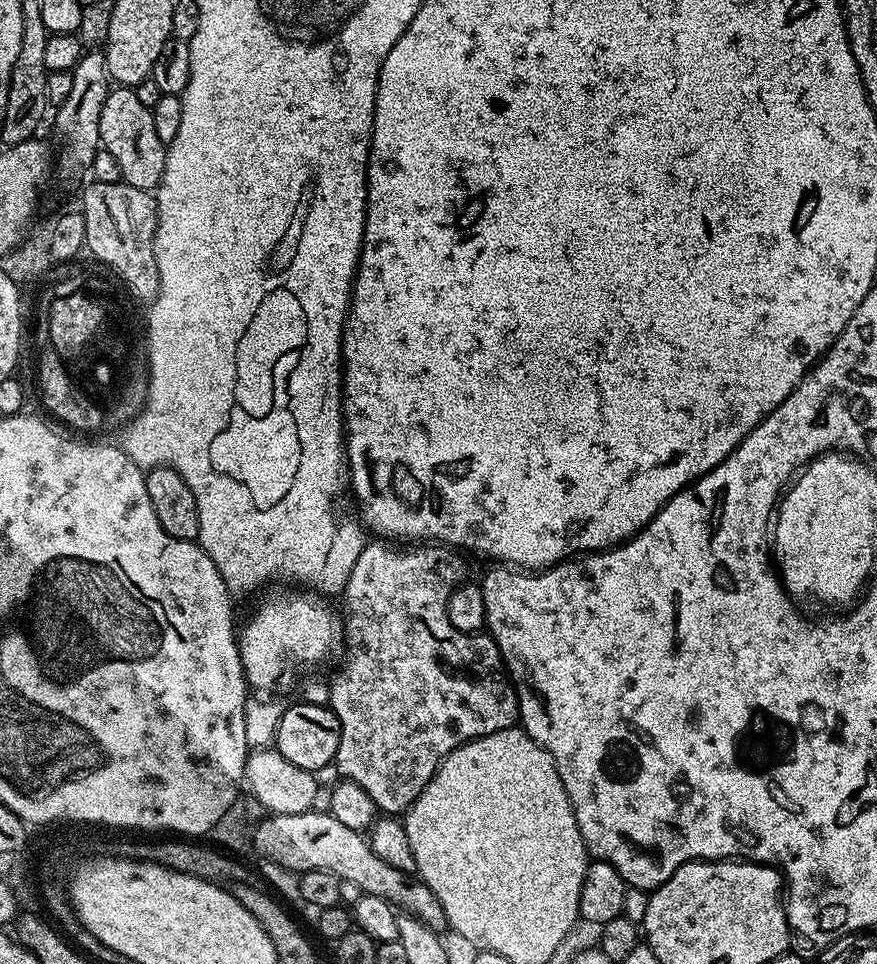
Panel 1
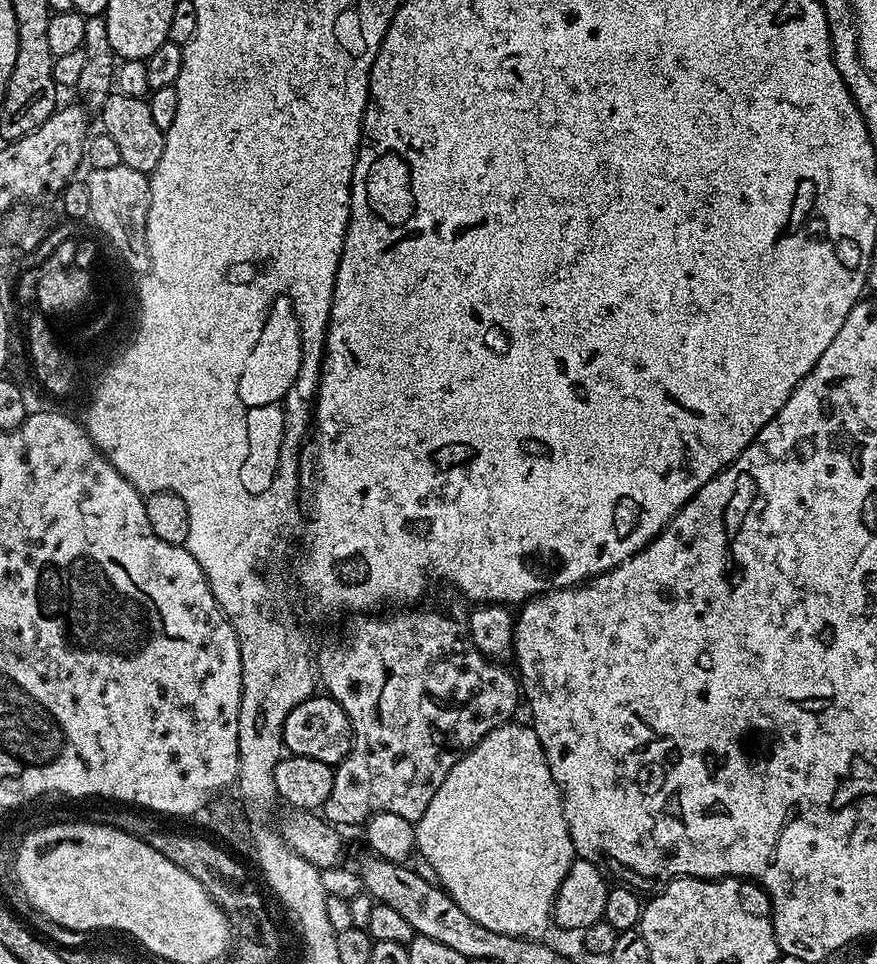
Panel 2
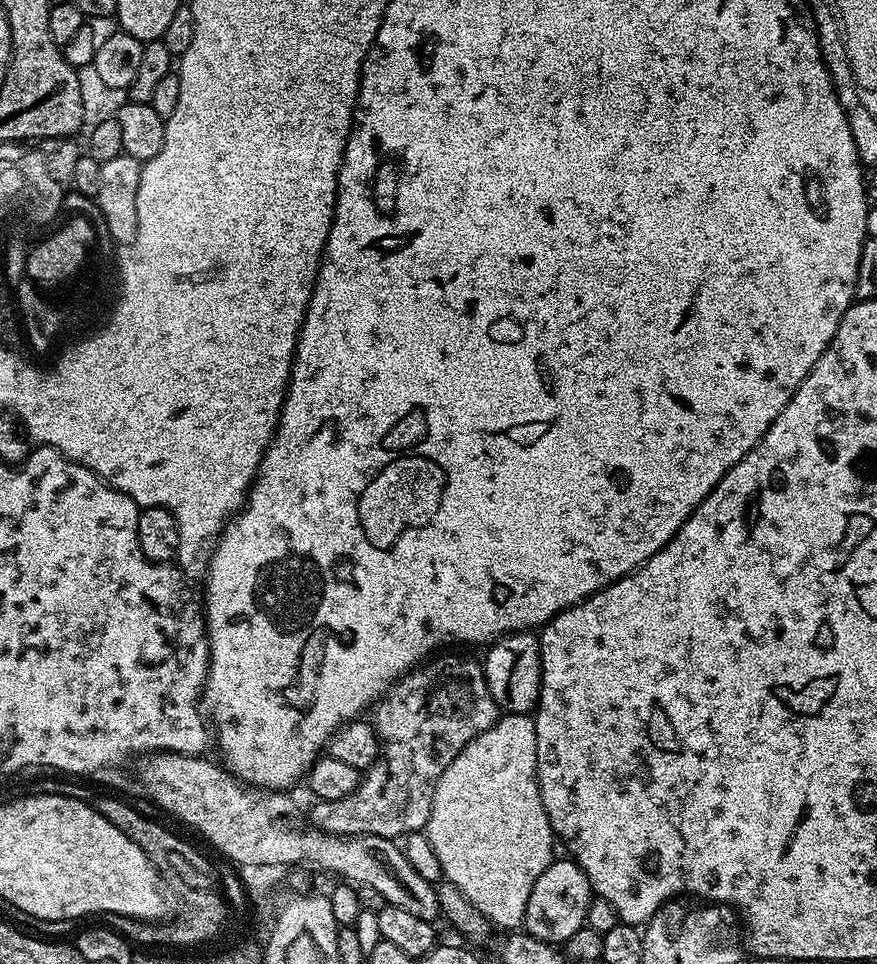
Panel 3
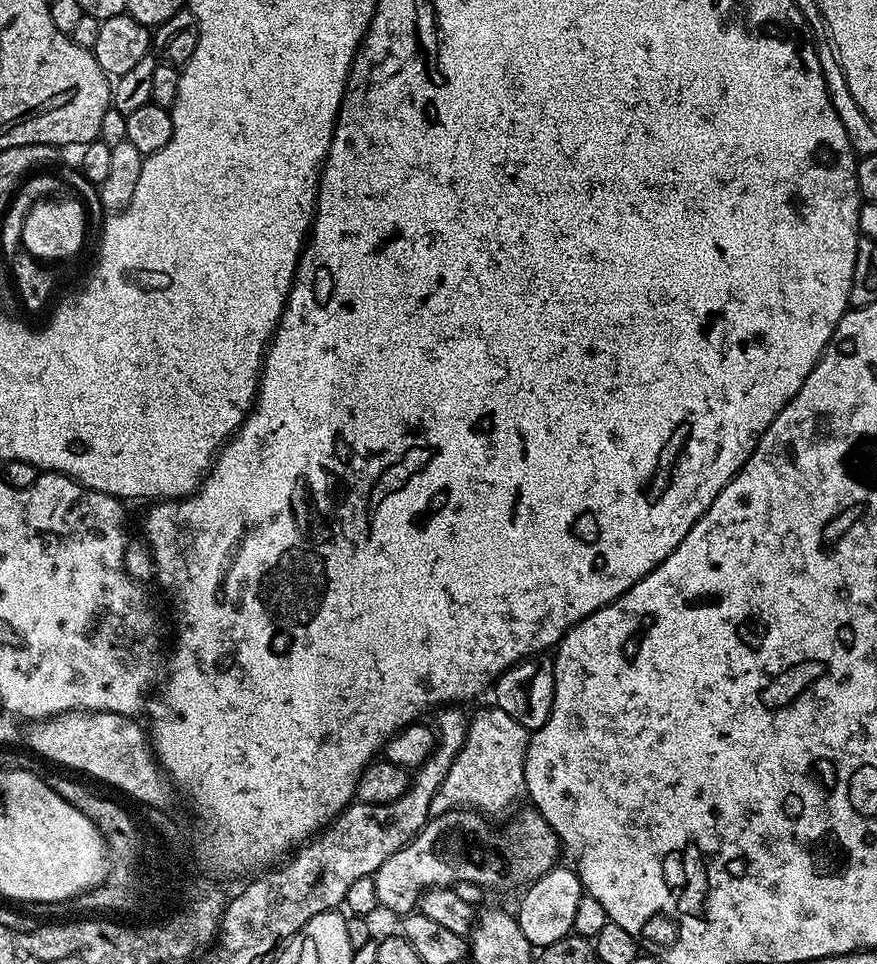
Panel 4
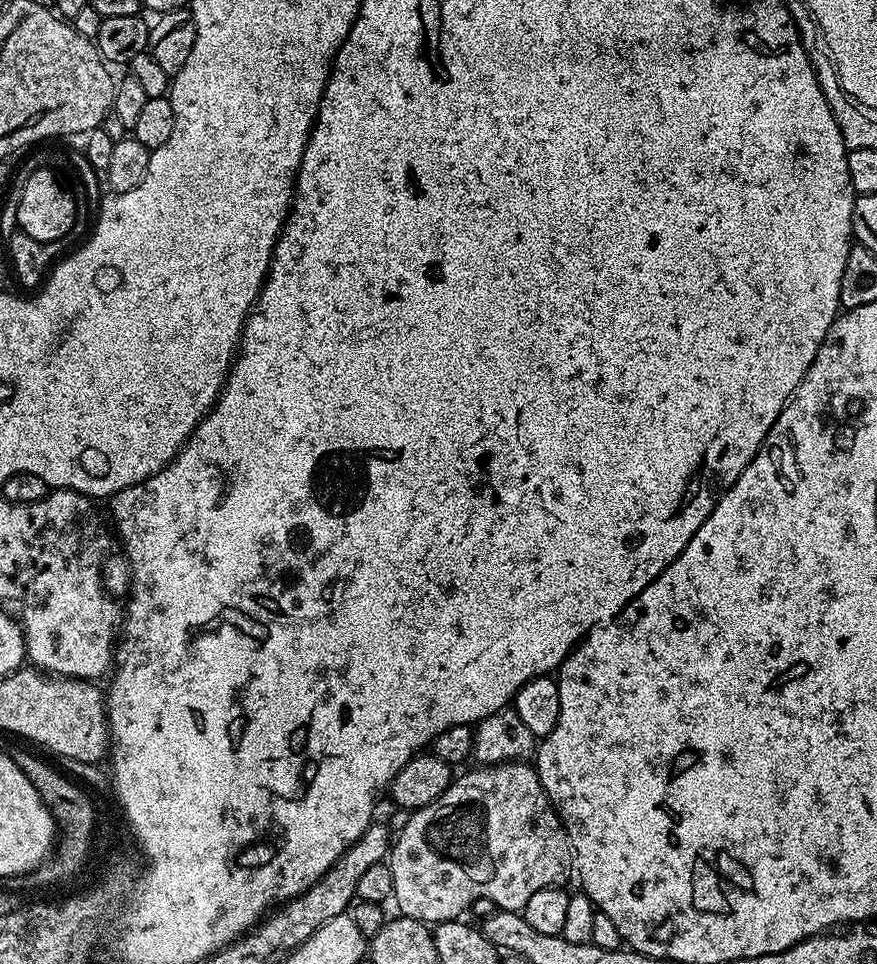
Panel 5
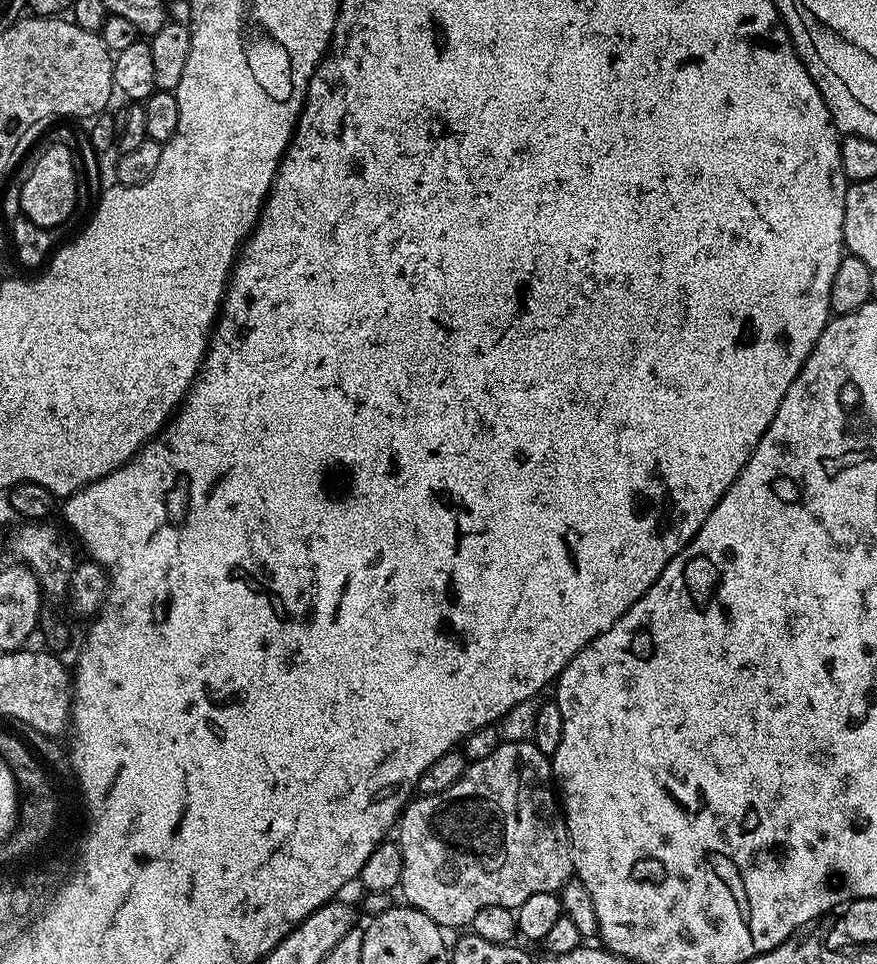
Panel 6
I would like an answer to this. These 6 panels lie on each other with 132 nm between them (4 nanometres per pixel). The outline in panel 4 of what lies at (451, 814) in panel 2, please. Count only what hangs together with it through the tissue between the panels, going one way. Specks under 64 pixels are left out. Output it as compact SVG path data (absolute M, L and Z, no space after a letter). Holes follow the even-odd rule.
M489 706L473 715L468 722L468 733L462 750L450 766L450 774L438 786L430 802L432 816L441 816L451 808L467 808L481 814L504 812L519 796L525 795L524 759L528 749L529 731L523 728L506 710Z

